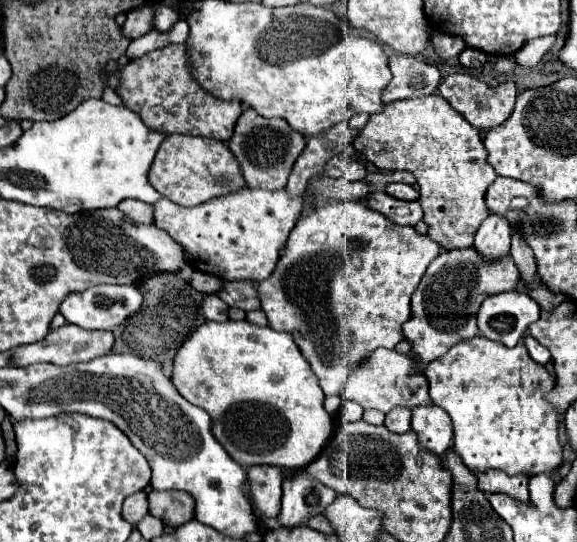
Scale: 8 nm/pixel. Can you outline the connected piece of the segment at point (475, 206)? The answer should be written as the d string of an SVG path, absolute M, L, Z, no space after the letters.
M431 94L385 104L379 114L371 114L369 122L355 138L355 150L379 170L407 170L415 176L415 182L421 188L421 208L425 212L423 220L427 222L427 234L443 250L459 250L473 244L475 230L489 214L485 206L485 192L495 182L497 174L487 164L487 150L479 130L473 128L457 110L453 110L443 96Z

